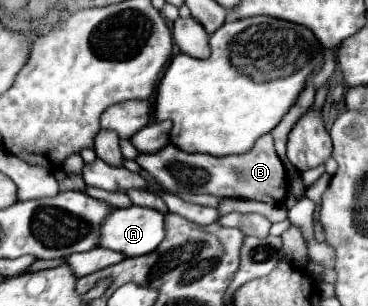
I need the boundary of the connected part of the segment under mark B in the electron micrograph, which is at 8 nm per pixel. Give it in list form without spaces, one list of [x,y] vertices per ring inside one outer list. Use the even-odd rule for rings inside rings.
[[[270,133],[262,135],[256,145],[242,155],[226,155],[214,157],[206,153],[186,153],[174,145],[166,145],[158,153],[152,155],[138,155],[138,165],[150,173],[150,177],[166,191],[172,193],[208,193],[214,197],[250,197],[252,201],[264,201],[268,205],[282,205],[288,193],[286,169],[276,155],[274,139]],[[222,191],[238,191],[238,193],[256,193],[254,195],[236,195],[236,193],[222,193]]]

